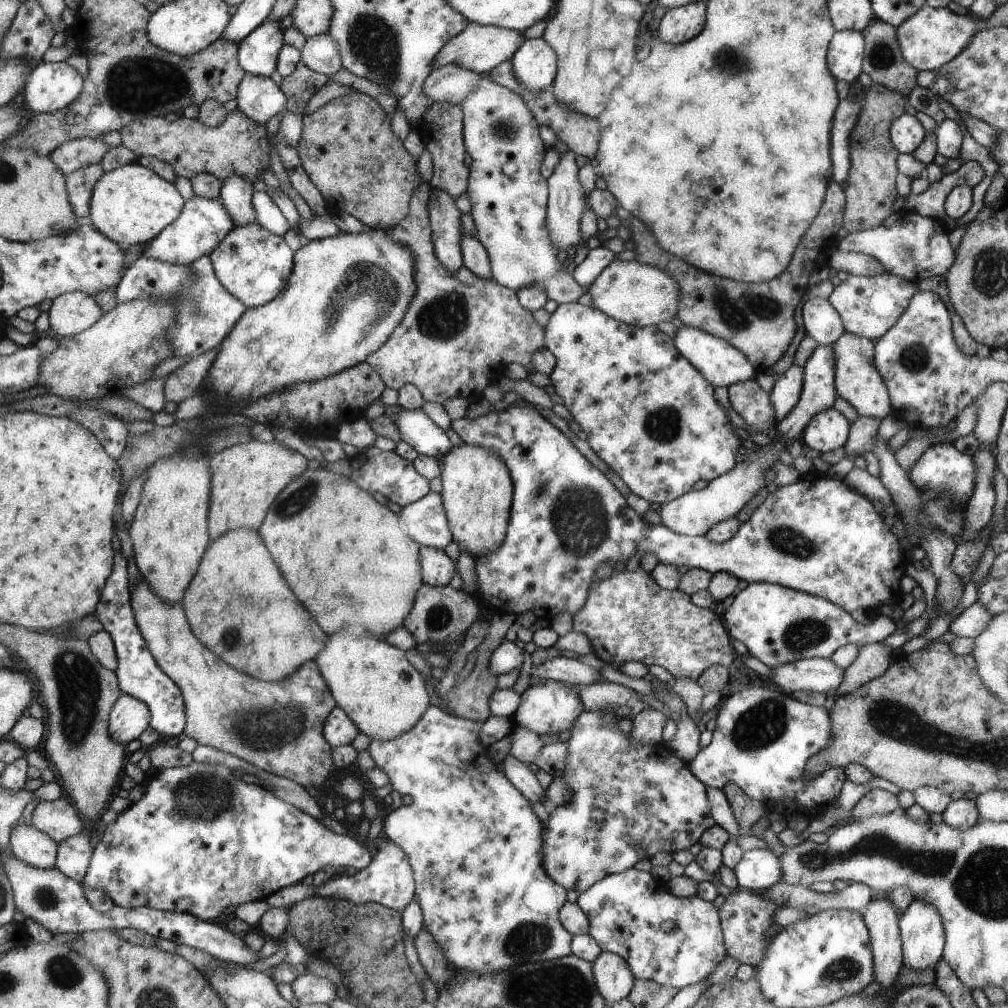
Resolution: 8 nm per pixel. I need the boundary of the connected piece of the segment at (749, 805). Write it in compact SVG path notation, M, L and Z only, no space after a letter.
M726 782L721 789L729 803L733 819L737 823L738 835L749 835L753 823L761 818L761 815L766 814L767 808L762 802L747 796L733 782Z

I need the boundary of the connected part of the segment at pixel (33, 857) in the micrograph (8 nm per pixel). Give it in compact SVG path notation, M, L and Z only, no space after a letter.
M16 825L10 836L10 847L18 859L39 868L56 867L60 844L46 832L31 825Z

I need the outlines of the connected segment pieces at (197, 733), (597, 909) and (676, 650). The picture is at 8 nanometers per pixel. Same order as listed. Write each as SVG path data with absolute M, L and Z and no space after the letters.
M143 578L137 579L138 585L129 605L133 609L139 634L146 642L157 666L181 691L185 722L180 733L193 738L197 745L207 745L237 758L243 758L253 766L292 780L303 788L307 788L307 784L321 786L333 772L332 746L324 739L323 730L324 720L331 714L336 701L328 683L320 675L316 662L305 662L291 675L271 684L259 682L251 676L243 676L241 672L223 664L219 657L200 643L192 632L181 602L164 601L148 587Z
M628 868L620 873L609 873L593 883L587 891L578 893L575 903L588 918L588 935L595 940L601 951L623 957L635 979L653 981L678 990L705 979L727 954L723 929L719 925L719 910L714 904L697 896L673 896L666 883L649 871Z
M641 566L633 571L611 572L609 577L600 581L593 579L589 588L585 604L579 611L571 615L571 631L585 634L592 653L607 665L619 668L629 661L639 661L648 667L657 665L664 668L674 678L691 678L697 680L707 668L713 665L728 667L733 658L740 659L749 656L735 656L729 636L725 628L721 626L719 618L709 610L709 607L697 607L689 600L689 594L675 588L667 590L661 588L651 576L651 573L643 571Z

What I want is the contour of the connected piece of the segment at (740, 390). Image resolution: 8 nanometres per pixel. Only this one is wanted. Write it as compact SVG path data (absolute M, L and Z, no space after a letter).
M755 380L733 383L727 387L727 392L731 408L743 419L748 430L753 428L767 434L768 428L777 423L770 393L761 389Z

